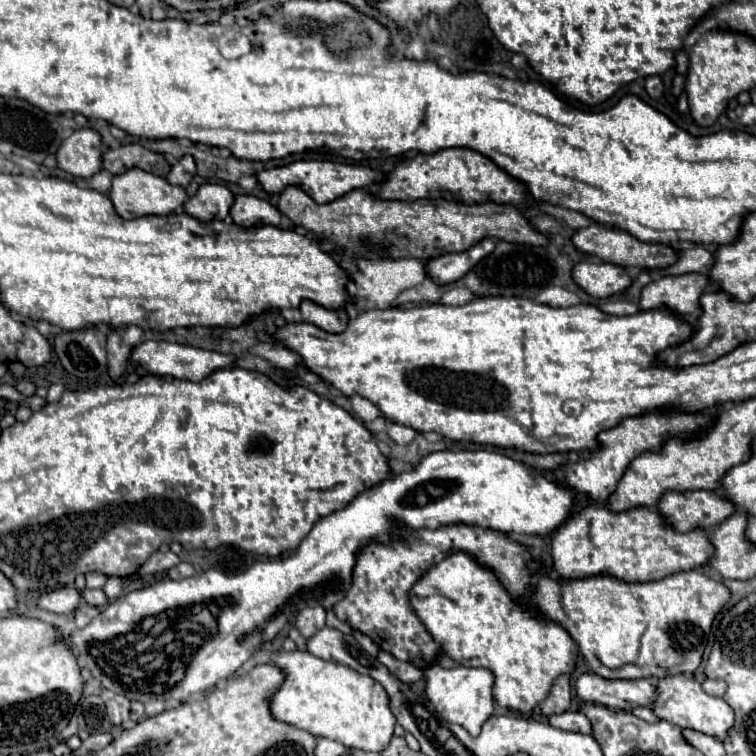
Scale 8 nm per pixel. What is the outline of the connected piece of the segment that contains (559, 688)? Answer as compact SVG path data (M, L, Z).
M562 676L554 682L548 698L542 702L540 710L544 716L552 716L552 714L560 714L566 712L570 706L570 676Z

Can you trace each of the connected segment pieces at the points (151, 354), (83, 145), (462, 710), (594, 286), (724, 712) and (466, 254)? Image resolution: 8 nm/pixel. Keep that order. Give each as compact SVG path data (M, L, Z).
M146 340L132 350L132 360L142 364L150 374L156 374L156 376L172 376L178 380L200 382L202 378L206 378L206 374L212 374L218 368L232 366L236 358L232 354L220 354L220 352L192 348L192 346L184 346L184 344L172 344L166 340Z
M78 128L60 144L56 152L58 168L78 178L90 178L102 168L100 148L102 140L96 130Z
M430 666L426 672L426 696L446 718L448 722L460 724L470 736L478 736L482 724L492 716L494 712L494 698L492 698L492 686L494 686L494 676L486 668L466 668L458 666L452 670L444 670L442 666Z
M582 262L574 266L574 280L594 298L608 298L632 284L626 268L610 262Z
M682 674L680 676L668 676L656 684L656 690L658 690L658 698L656 698L654 714L660 720L672 722L680 728L698 730L706 736L718 738L720 742L724 742L728 738L728 734L734 726L734 710L722 698L714 698L714 696L706 694L694 678L686 678Z
M484 238L470 250L458 252L458 254L444 254L438 258L432 258L426 262L426 276L430 276L436 284L452 284L466 276L484 256L488 256L494 250L494 240Z

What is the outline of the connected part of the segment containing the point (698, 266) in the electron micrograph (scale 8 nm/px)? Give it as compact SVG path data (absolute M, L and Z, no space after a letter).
M690 248L690 250L682 250L680 252L680 260L662 270L662 274L686 274L686 272L700 272L700 274L708 274L714 266L714 254L706 248Z

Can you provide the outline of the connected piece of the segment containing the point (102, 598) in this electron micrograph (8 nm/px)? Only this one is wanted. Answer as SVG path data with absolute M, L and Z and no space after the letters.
M84 590L82 596L90 606L96 606L96 608L102 608L102 606L108 604L108 598L106 598L104 590Z

